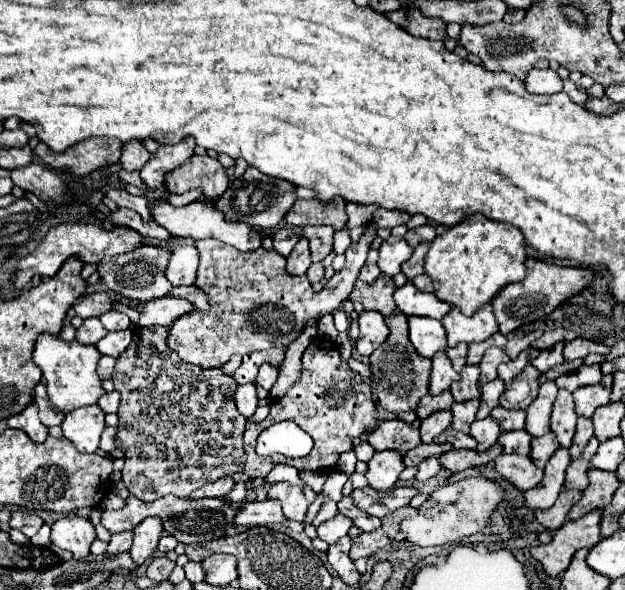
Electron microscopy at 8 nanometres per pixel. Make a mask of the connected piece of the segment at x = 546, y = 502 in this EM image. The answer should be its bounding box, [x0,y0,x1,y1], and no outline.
[524,447,570,511]

